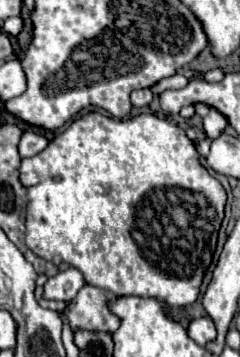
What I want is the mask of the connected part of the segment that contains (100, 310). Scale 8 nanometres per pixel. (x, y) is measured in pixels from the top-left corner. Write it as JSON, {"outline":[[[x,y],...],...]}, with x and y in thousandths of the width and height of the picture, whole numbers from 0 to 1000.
{"outline":[[[342,801],[300,846],[275,852],[258,880],[283,891],[300,930],[317,924],[383,924],[467,936],[492,919],[483,885],[450,874],[450,824],[400,801]]]}

